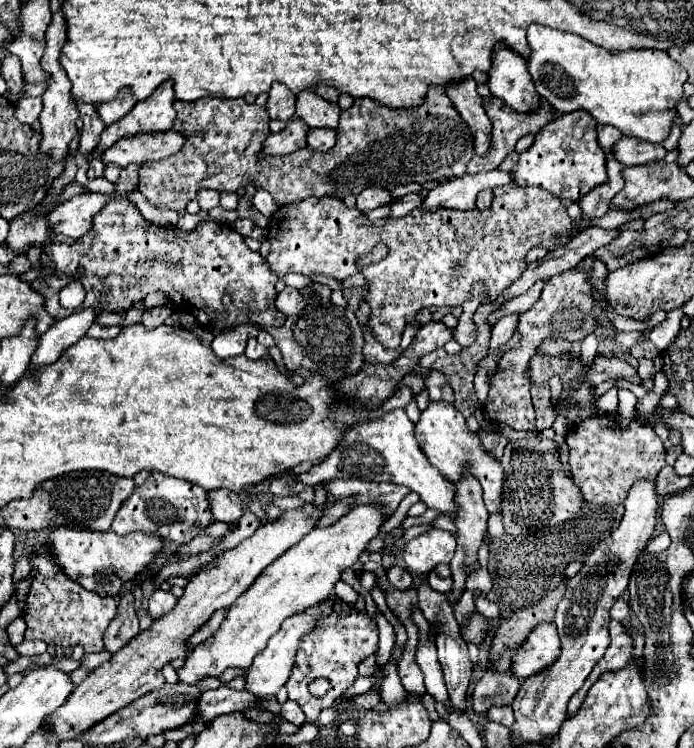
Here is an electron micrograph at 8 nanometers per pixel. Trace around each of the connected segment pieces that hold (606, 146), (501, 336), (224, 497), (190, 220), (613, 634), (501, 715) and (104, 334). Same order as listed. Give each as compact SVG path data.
M598 125L598 143L600 147L608 153L612 151L612 145L622 137L622 133L616 129L616 127L610 127L610 125Z
M506 315L506 317L502 317L502 319L494 325L488 353L498 353L498 351L508 343L508 339L512 337L512 333L514 333L514 329L516 329L516 317L518 317L518 315Z
M224 489L210 491L210 505L216 521L224 521L228 525L238 523L240 517L244 515L242 497L232 491L224 491Z
M200 211L198 215L190 215L190 213L184 213L182 217L178 217L178 227L182 229L182 231L194 231L194 227L202 221L202 219L206 219L208 215L206 215L206 211Z
M610 619L608 633L610 633L610 639L612 639L610 647L606 649L604 657L596 663L596 667L588 675L586 687L590 687L592 683L596 683L602 673L606 673L606 671L618 671L618 669L622 669L622 667L628 665L630 651L632 651L632 639L630 639L630 635L622 627L622 623L616 621L616 619Z
M500 705L500 707L490 707L486 713L488 719L492 719L494 723L502 723L506 727L510 727L514 723L514 715L512 715L512 707L510 705Z
M94 323L87 332L87 335L96 339L114 339L116 335L120 335L122 327L104 327Z

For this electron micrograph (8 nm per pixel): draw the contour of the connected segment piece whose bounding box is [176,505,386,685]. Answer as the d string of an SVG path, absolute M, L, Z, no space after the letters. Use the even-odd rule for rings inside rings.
M358 505L344 517L340 517L330 527L312 529L302 541L292 545L284 555L280 555L274 563L270 563L260 577L244 591L226 611L226 619L220 625L216 635L208 637L200 645L192 649L184 667L180 667L178 681L186 685L194 685L204 677L220 677L228 667L248 669L252 659L266 647L268 639L280 629L282 621L306 611L314 603L326 599L340 573L346 567L352 567L358 561L358 555L364 553L370 539L374 539L384 523L384 515L376 505Z

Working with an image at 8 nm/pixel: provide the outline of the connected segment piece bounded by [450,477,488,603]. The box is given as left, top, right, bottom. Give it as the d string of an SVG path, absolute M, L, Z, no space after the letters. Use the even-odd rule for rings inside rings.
M466 477L466 479L460 479L456 483L456 503L460 505L460 513L456 513L454 517L454 523L458 527L458 547L456 547L456 555L450 563L450 569L452 569L452 577L454 577L454 589L452 589L452 597L450 601L458 601L458 593L464 589L464 583L468 579L468 565L472 565L478 557L478 547L482 545L482 537L484 537L484 531L486 531L486 521L488 521L488 511L484 507L484 501L482 501L482 487L480 483L474 479L474 477Z

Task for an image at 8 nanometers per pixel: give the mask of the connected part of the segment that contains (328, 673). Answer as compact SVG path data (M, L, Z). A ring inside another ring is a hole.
M340 599L340 603L336 603L336 611L332 611L332 615L328 615L328 619L324 619L324 623L320 623L320 627L312 631L312 635L306 635L300 641L292 677L288 681L288 699L296 701L302 707L308 721L316 721L320 711L324 707L332 707L338 695L342 695L358 677L358 663L376 651L378 651L376 623L372 623L366 611L358 611L352 603ZM316 677L330 679L330 691L322 699L312 697L308 691L308 683Z

